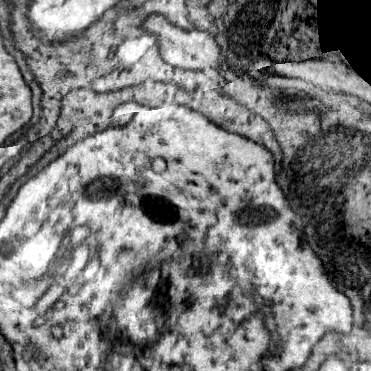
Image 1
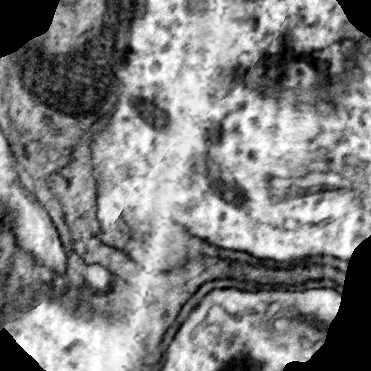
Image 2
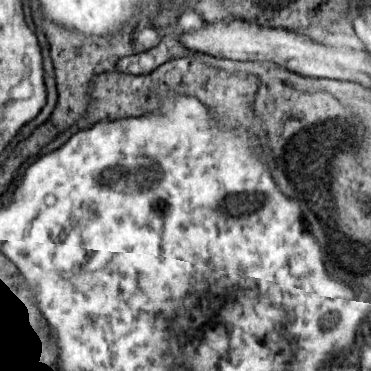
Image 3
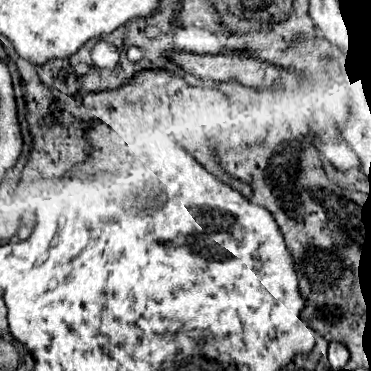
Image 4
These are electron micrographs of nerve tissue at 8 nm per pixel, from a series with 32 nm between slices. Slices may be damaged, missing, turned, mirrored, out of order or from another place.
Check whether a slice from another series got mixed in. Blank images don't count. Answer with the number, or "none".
none

